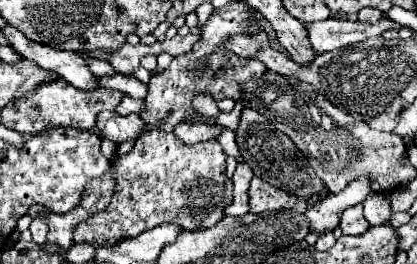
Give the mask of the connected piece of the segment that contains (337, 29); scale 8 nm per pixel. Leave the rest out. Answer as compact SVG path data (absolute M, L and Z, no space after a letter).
M382 18L376 24L366 22L352 22L352 20L326 20L326 22L314 22L304 26L308 32L308 40L314 48L314 52L324 54L330 50L338 50L362 40L368 40L372 36L380 36L386 30L394 28L398 30L400 24L396 24L390 18Z

